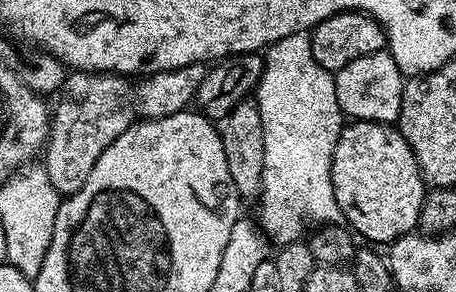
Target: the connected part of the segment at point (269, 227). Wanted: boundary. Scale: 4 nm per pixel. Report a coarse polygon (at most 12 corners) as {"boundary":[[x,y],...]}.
{"boundary":[[308,33],[268,46],[258,224],[273,246],[340,225],[346,117]]}

